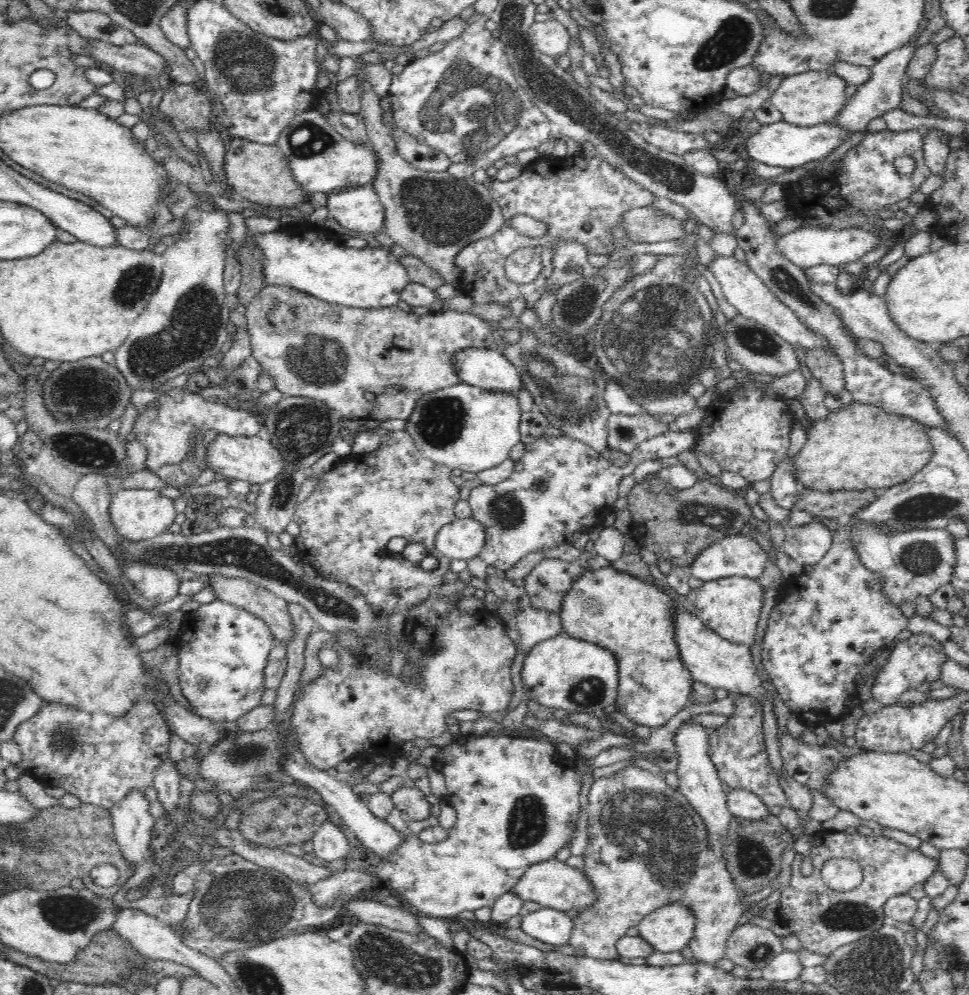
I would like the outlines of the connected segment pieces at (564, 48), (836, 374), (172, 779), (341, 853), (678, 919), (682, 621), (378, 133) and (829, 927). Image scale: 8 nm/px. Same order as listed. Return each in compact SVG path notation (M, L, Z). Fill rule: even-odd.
M555 18L544 22L534 22L530 26L530 38L534 46L544 54L558 60L562 54L567 54L570 48L570 35L566 27Z
M814 349L805 352L803 363L813 377L820 381L824 393L835 393L845 388L843 362L838 355L824 349Z
M171 759L162 761L155 768L153 789L158 791L157 799L164 805L166 816L180 804L180 779L178 767Z
M330 816L314 833L311 842L314 854L327 862L345 858L350 852L350 844L346 834L336 823L330 821Z
M681 901L672 902L654 910L638 924L640 937L658 952L676 952L685 948L694 938L693 912Z
M675 608L673 614L674 638L684 667L690 671L694 681L702 682L716 690L724 688L732 696L744 694L755 700L763 698L772 702L770 694L762 686L762 680L752 662L750 647L746 644L734 644L710 630L698 615Z
M360 59L356 63L358 72L355 74L360 79L358 86L362 89L360 116L365 122L371 150L377 156L378 172L373 190L386 211L386 222L381 231L387 233L408 255L422 260L426 266L435 270L443 277L445 284L460 282L454 260L466 246L499 232L505 224L502 208L490 195L489 188L474 182L472 177L458 179L448 172L424 172L402 157L390 129L382 119L381 97L375 94L365 79L363 68L368 63Z
M820 829L810 839L809 858L814 868L809 876L800 873L803 855L796 853L791 863L791 881L780 896L778 918L787 926L804 949L828 956L837 948L858 942L879 930L886 921L884 905L892 896L907 893L912 886L924 883L939 867L939 861L925 856L918 849L910 849L882 834L860 835ZM829 858L855 860L863 870L860 886L840 892L830 888L821 877L821 868ZM818 893L818 896L815 894Z

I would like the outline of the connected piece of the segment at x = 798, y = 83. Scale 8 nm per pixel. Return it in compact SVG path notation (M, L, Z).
M804 72L785 77L771 93L771 103L781 112L783 121L796 126L814 126L830 123L847 103L845 78L834 72Z

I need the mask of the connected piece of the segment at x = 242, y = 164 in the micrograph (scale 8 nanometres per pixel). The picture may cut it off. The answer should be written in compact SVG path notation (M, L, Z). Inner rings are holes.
M232 138L226 143L223 168L226 181L234 189L234 193L256 205L292 209L306 202L304 196L308 193L296 183L289 162L277 144L260 144L248 139Z

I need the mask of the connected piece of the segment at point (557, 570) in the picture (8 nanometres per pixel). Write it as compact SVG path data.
M542 559L524 578L530 607L560 613L566 592L585 571L577 561Z

